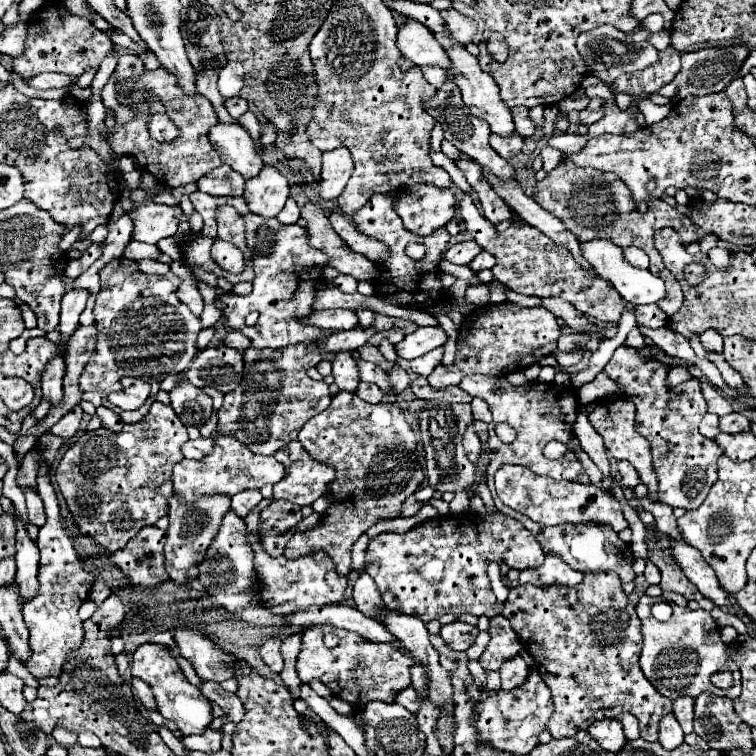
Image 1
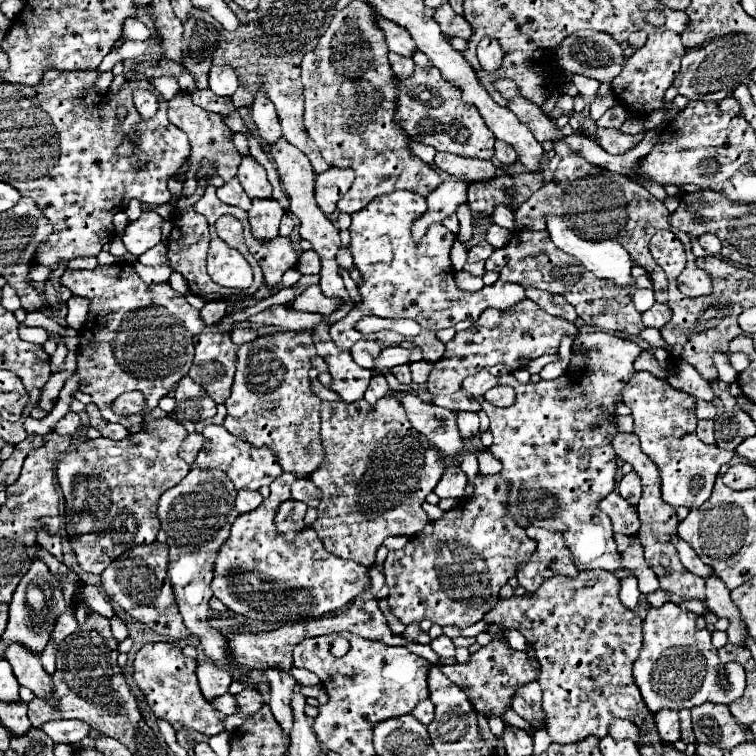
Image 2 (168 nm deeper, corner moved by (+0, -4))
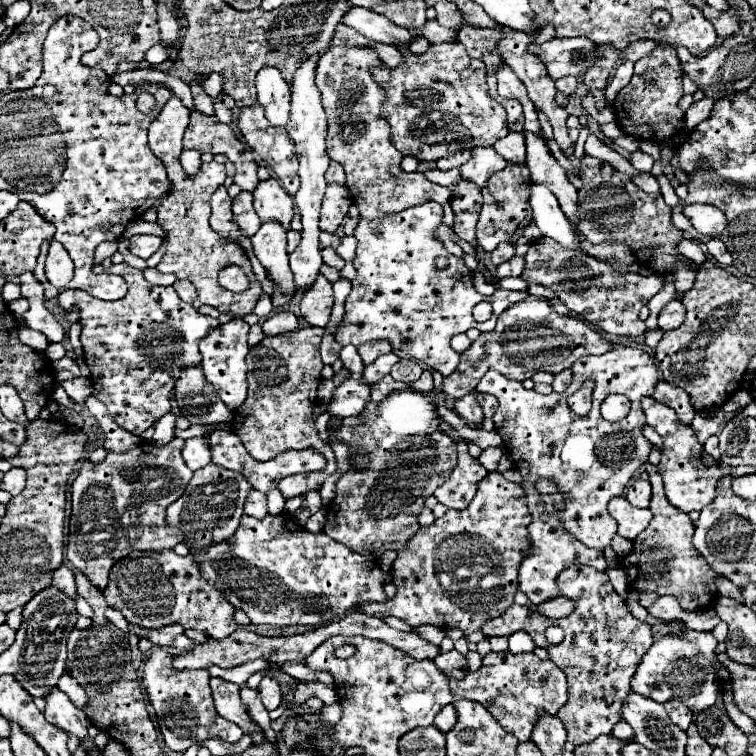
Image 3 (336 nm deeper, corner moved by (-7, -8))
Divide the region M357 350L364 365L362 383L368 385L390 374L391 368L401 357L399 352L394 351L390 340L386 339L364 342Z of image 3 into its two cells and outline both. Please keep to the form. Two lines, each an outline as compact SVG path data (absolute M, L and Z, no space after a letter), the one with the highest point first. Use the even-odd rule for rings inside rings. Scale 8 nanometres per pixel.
M381 339L372 342L364 342L357 347L358 354L363 362L363 365L372 364L379 356L390 354L394 351L390 340Z
M391 351L390 354L379 356L372 364L364 365L362 383L373 385L374 382L390 374L391 368L400 360L401 354Z

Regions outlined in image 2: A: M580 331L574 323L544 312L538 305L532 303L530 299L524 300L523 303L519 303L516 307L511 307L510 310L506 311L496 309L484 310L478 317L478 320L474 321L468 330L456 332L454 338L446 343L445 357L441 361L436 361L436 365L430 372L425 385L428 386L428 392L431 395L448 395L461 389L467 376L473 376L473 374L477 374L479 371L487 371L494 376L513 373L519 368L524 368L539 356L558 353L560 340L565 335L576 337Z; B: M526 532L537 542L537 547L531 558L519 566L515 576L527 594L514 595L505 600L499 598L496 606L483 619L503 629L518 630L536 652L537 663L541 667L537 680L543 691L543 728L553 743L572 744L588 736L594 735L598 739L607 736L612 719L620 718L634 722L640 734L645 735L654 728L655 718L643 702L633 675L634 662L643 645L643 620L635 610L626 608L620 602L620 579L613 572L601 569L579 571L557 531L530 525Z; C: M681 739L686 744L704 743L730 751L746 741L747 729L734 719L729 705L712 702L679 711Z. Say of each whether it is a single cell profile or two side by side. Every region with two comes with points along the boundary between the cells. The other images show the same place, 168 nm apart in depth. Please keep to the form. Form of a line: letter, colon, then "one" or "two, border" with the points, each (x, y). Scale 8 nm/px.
A: one
B: two, border (579, 571), (573, 578), (562, 575), (548, 577), (534, 591), (527, 593)
C: two, border (691, 709), (690, 720), (695, 742)

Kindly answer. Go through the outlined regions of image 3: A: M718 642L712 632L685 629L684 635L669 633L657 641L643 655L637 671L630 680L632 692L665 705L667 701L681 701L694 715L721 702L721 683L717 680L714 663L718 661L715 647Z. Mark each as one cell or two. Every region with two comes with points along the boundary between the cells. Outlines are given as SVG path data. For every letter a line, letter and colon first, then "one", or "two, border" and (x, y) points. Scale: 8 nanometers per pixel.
A: one

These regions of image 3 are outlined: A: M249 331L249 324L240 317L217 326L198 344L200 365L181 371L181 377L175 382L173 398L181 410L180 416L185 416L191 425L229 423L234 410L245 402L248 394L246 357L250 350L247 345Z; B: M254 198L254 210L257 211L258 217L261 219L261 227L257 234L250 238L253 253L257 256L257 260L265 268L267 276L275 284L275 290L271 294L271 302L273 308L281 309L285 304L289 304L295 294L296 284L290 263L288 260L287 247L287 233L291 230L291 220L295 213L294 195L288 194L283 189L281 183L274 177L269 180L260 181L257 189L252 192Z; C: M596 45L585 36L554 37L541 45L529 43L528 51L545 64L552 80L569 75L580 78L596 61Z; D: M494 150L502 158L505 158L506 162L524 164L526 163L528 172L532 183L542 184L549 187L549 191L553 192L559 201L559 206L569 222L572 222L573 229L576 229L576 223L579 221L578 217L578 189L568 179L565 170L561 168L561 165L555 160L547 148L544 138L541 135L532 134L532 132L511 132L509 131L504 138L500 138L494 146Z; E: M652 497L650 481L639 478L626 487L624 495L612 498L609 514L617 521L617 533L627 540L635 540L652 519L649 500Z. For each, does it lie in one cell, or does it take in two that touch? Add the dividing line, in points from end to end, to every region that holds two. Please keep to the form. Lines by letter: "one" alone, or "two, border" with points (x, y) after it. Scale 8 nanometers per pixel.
A: two, border (200, 365), (204, 377), (212, 385), (216, 394), (233, 411)
B: two, border (262, 223), (265, 221), (277, 221), (285, 231)
C: one
D: two, border (522, 132), (525, 142), (526, 162)
E: two, border (624, 495), (633, 505), (648, 509)

